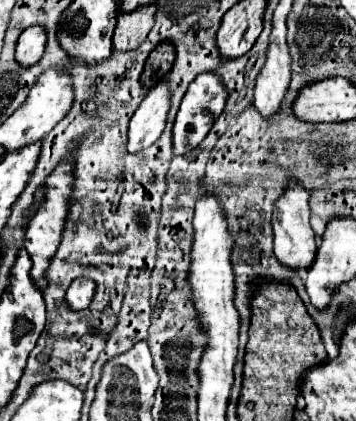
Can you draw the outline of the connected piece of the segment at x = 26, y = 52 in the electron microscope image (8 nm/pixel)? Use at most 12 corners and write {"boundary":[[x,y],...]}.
{"boundary":[[28,27],[18,39],[18,63],[38,63],[46,29]]}

